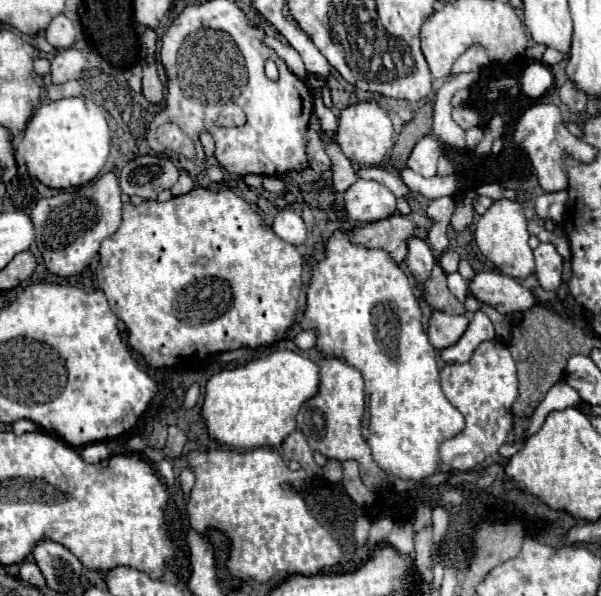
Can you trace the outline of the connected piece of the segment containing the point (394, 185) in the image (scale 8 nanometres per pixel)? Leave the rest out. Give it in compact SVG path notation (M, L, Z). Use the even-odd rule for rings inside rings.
M364 166L364 168L358 170L358 176L384 184L396 198L412 198L412 190L404 184L404 180L400 176L396 176L390 170L384 170L384 168L366 168Z

